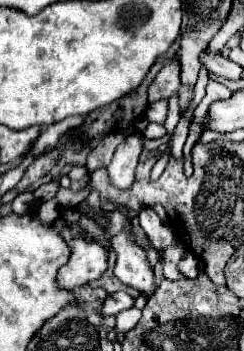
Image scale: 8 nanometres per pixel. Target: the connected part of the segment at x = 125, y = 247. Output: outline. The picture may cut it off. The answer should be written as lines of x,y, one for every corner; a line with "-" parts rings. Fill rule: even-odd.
127,231
111,235
107,241
111,243
111,247
117,253
117,263
113,267
115,277
121,283
125,283
127,287
135,287
143,295
151,297
153,289
157,289
157,287
155,287
153,269
147,263
145,251
133,239
129,239

